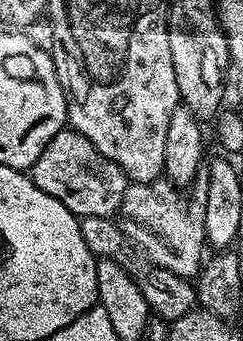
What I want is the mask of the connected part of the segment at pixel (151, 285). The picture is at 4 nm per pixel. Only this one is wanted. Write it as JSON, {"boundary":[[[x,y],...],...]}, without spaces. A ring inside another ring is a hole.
{"boundary":[[[83,216],[80,217],[80,221],[83,242],[87,242],[87,250],[91,250],[91,254],[100,259],[114,260],[122,264],[131,274],[135,286],[139,286],[143,298],[147,298],[149,311],[154,317],[172,322],[194,311],[198,303],[196,287],[179,274],[171,274],[171,270],[163,270],[158,264],[151,263],[142,249],[136,246],[131,247],[130,241],[125,239],[116,219],[107,216]]]}

